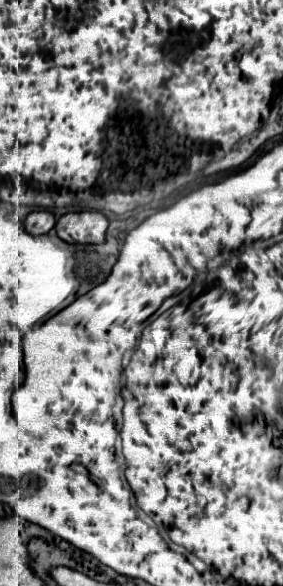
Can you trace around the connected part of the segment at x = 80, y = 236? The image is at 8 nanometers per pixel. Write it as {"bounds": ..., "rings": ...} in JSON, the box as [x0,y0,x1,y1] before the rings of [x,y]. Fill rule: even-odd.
{"bounds":[54,211,108,243],"rings":[[[98,211],[66,213],[58,219],[54,229],[66,243],[104,243],[108,219]]]}

